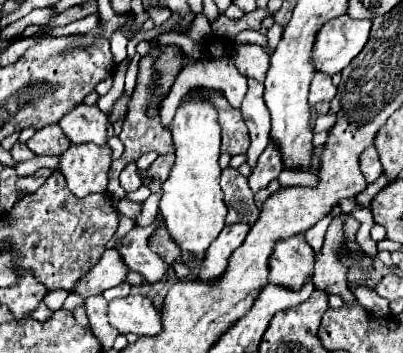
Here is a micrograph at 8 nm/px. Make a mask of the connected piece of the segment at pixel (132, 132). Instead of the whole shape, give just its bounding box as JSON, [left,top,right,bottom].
[110,49,174,177]

